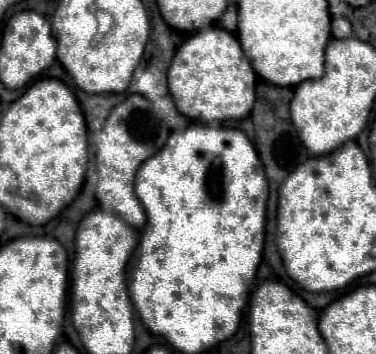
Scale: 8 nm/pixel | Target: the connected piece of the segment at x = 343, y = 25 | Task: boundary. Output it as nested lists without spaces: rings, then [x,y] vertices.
[[[339,17],[339,19],[333,21],[331,31],[333,31],[333,37],[337,37],[337,39],[345,39],[345,37],[351,35],[351,23],[349,23],[345,17]]]

